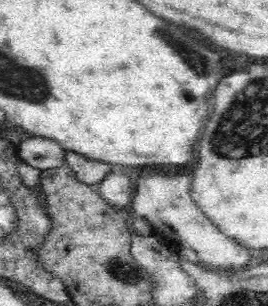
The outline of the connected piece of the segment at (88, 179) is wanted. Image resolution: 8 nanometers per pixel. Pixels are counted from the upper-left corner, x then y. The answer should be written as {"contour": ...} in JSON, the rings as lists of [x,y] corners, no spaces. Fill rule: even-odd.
{"contour":[[[65,151],[65,165],[71,167],[77,179],[81,183],[86,183],[96,187],[103,179],[115,170],[115,168],[103,161],[87,159],[85,156],[74,151]]]}

